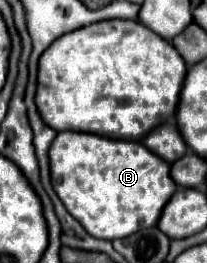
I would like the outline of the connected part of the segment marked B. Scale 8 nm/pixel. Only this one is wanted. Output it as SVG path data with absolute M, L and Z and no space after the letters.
M71 130L59 132L49 150L49 164L53 188L65 204L67 212L77 218L91 236L103 240L127 238L129 234L145 230L147 226L155 226L159 214L163 212L163 206L169 202L171 194L177 188L175 180L171 178L171 164L163 162L163 158L157 154L151 154L151 150L147 150L141 142L111 140L105 136Z

